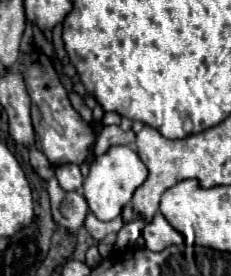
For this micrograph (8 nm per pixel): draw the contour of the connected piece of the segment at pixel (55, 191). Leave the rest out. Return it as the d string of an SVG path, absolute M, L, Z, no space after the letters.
M56 178L48 180L48 194L50 194L52 216L54 216L56 224L76 234L88 214L86 198L80 192L62 190Z

